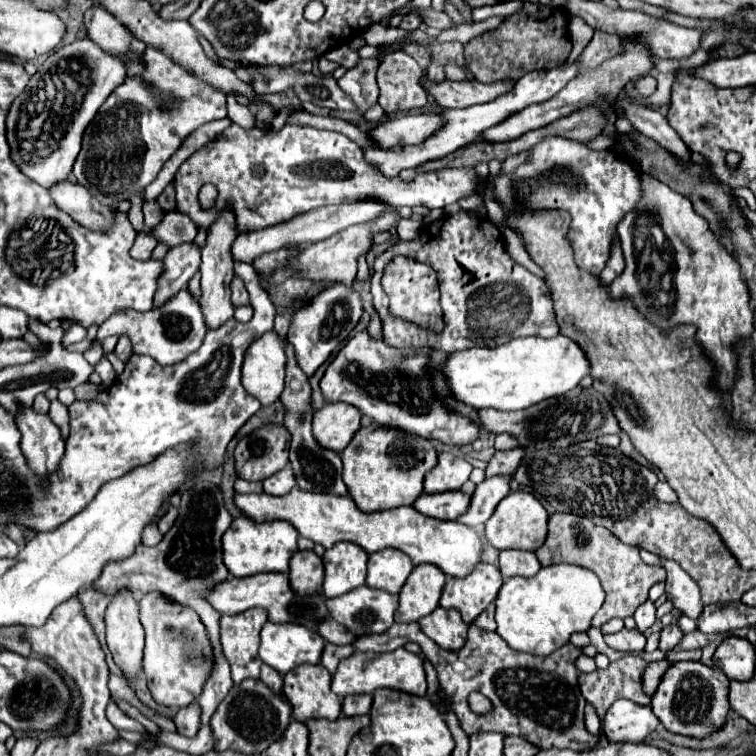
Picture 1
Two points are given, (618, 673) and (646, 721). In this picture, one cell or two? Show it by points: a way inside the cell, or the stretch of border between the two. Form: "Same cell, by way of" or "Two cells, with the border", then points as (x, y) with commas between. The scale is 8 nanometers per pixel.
Two cells, with the border (602, 720), (609, 707), (615, 701), (622, 698), (630, 699), (632, 702), (638, 702), (641, 705), (650, 706)

